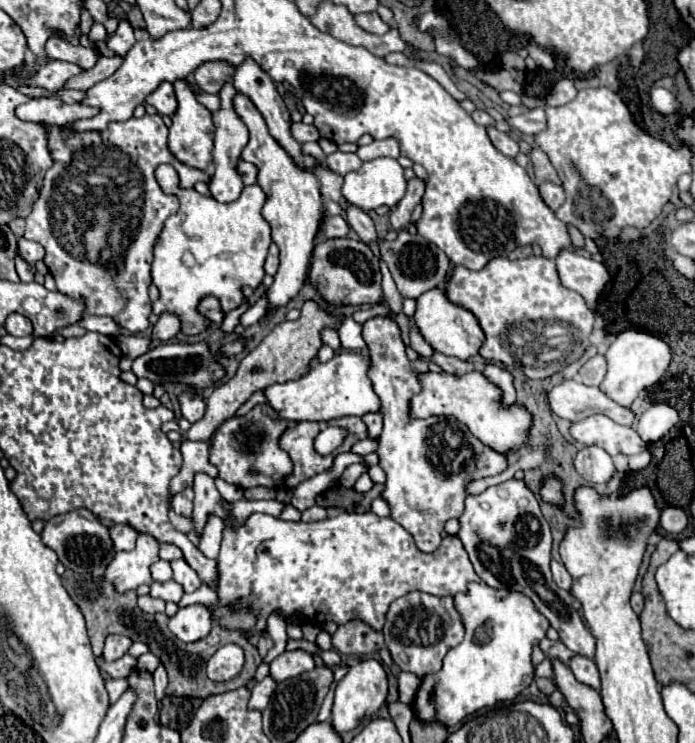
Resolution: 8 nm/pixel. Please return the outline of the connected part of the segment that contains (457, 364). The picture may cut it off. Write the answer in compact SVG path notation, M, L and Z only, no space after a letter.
M435 351L435 355L431 357L431 361L435 361L443 371L447 371L449 375L465 375L467 371L475 371L475 365L473 363L465 363L461 359L455 359L455 357L445 357L441 353Z

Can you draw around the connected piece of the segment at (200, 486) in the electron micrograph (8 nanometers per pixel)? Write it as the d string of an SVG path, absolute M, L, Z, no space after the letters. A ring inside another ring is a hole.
M207 473L195 475L193 491L195 491L195 499L193 499L193 505L195 505L193 507L193 521L195 521L197 535L201 533L201 529L203 529L205 519L207 519L209 513L215 513L215 515L219 515L219 517L223 517L227 521L227 511L221 505L223 497L219 495L219 491L215 487L215 481Z

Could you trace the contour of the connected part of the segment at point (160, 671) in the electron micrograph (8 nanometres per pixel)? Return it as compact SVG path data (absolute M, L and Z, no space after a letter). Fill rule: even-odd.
M159 663L157 669L153 671L153 679L155 679L155 693L157 693L157 699L161 701L163 695L165 695L165 687L167 687L167 671L165 671L163 663Z

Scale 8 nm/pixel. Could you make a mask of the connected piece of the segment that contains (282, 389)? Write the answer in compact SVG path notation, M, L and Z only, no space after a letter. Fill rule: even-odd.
M343 351L335 355L327 363L319 363L311 367L311 371L297 379L297 381L287 381L281 385L271 385L267 387L265 399L271 409L287 421L299 423L299 421L329 421L345 415L365 415L369 411L379 411L381 403L379 397L375 395L371 381L367 377L369 369L369 359L351 351Z

